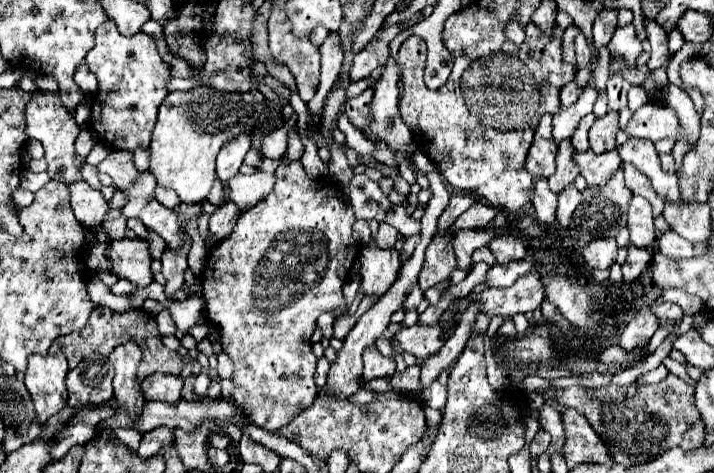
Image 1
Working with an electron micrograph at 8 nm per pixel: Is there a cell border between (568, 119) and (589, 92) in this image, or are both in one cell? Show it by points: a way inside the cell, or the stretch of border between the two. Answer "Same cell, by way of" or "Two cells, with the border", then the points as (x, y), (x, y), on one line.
Same cell, by way of (582, 107)

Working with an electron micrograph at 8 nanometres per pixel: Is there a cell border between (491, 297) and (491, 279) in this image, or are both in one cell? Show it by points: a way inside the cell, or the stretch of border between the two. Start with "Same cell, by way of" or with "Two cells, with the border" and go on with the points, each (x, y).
Two cells, with the border (489, 287), (510, 287), (517, 279), (520, 279), (520, 276), (535, 271), (535, 269), (540, 269)

